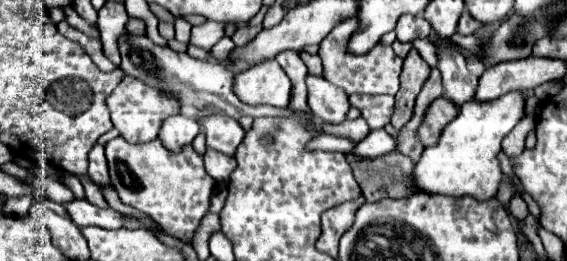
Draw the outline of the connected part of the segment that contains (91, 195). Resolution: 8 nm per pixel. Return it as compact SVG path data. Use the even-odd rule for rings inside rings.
M82 178L82 184L84 184L84 192L86 192L86 200L88 200L88 202L92 202L92 204L98 206L98 208L108 208L106 198L102 196L102 192L98 190L96 184L90 184L86 178Z

